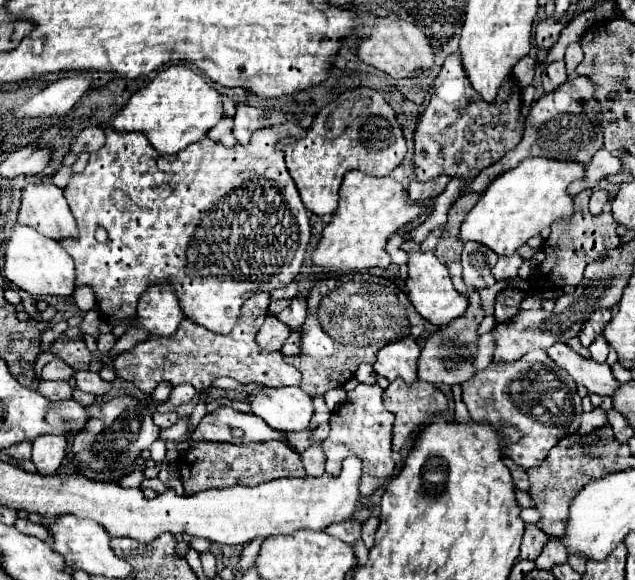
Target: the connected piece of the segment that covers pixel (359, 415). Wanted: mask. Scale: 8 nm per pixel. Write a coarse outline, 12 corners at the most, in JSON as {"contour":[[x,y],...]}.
{"contour":[[358,384],[332,414],[326,472],[362,460],[360,494],[388,482],[392,412],[378,384]]}

